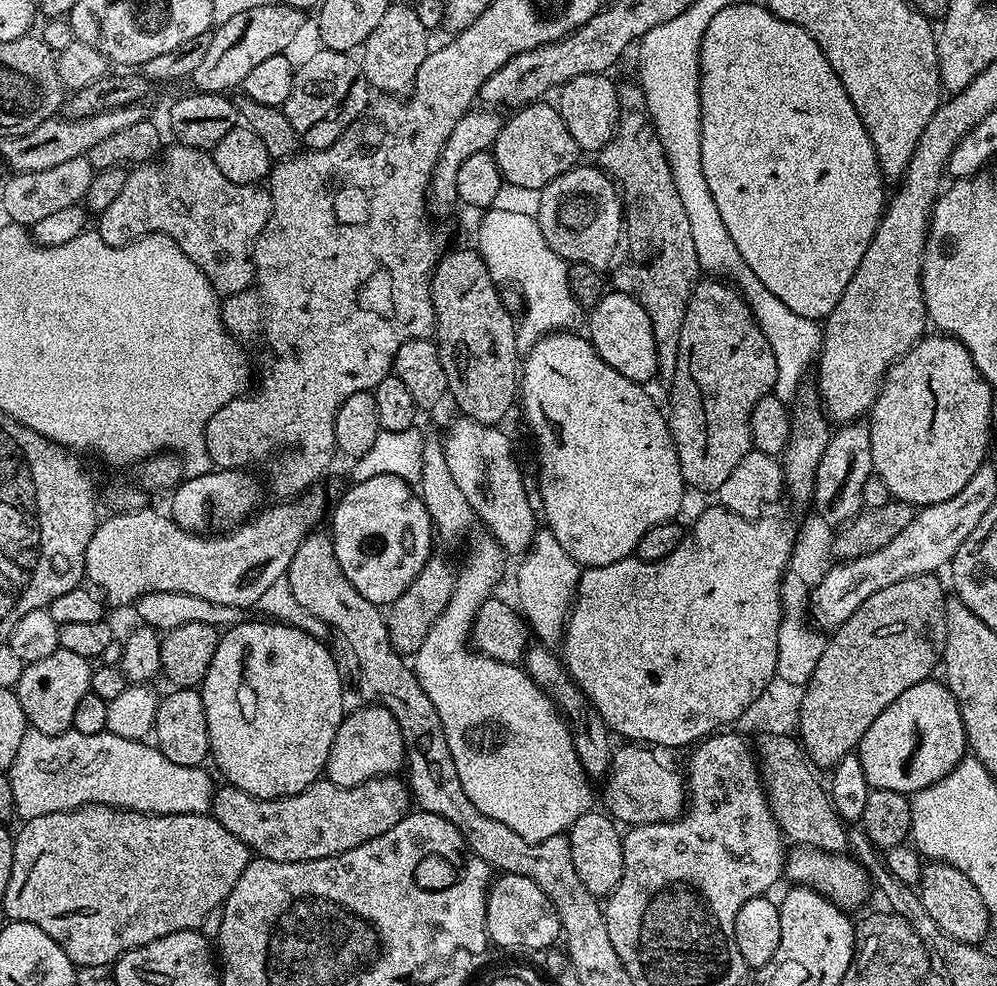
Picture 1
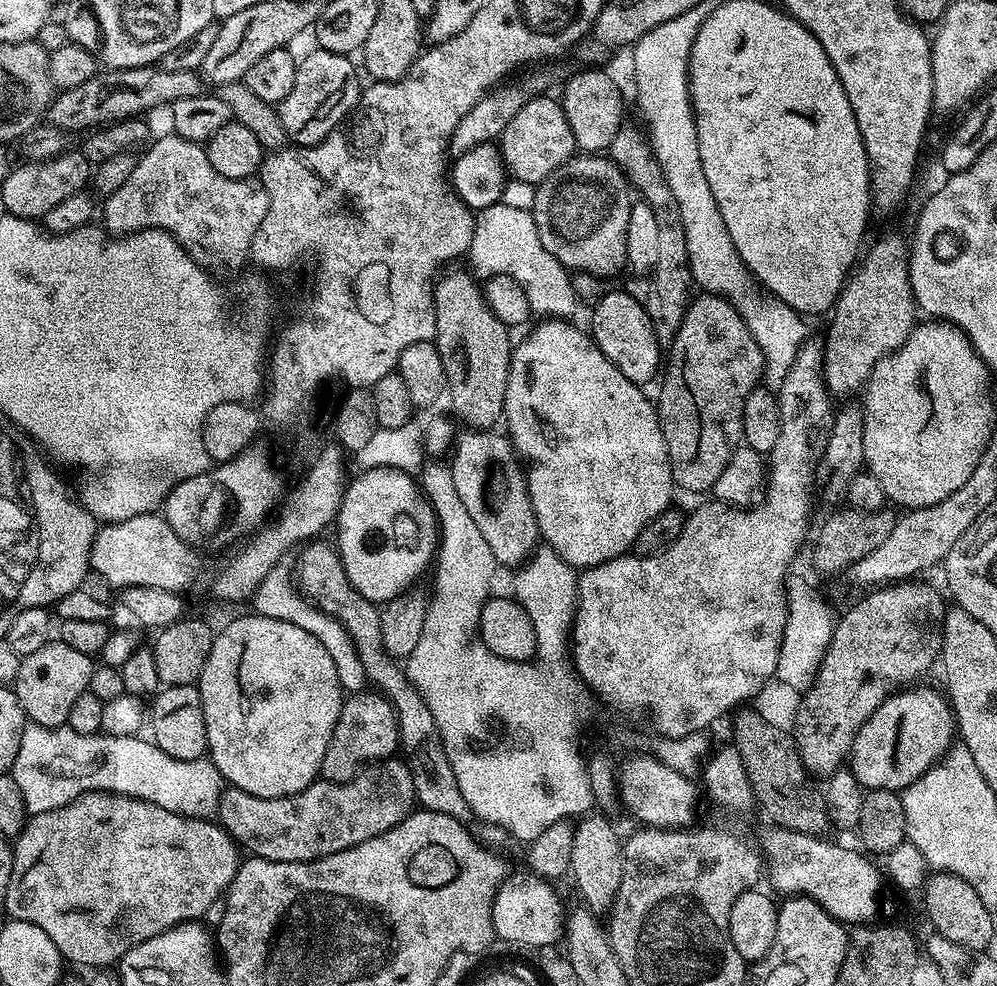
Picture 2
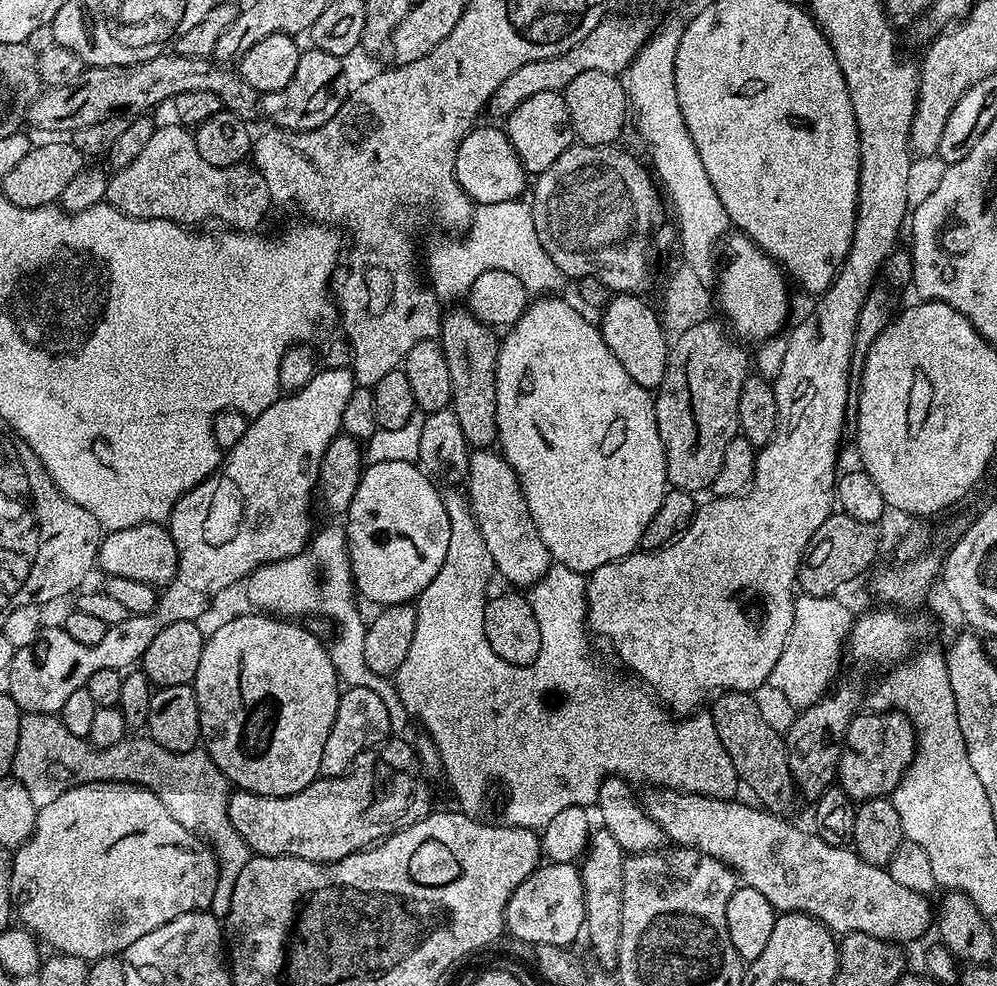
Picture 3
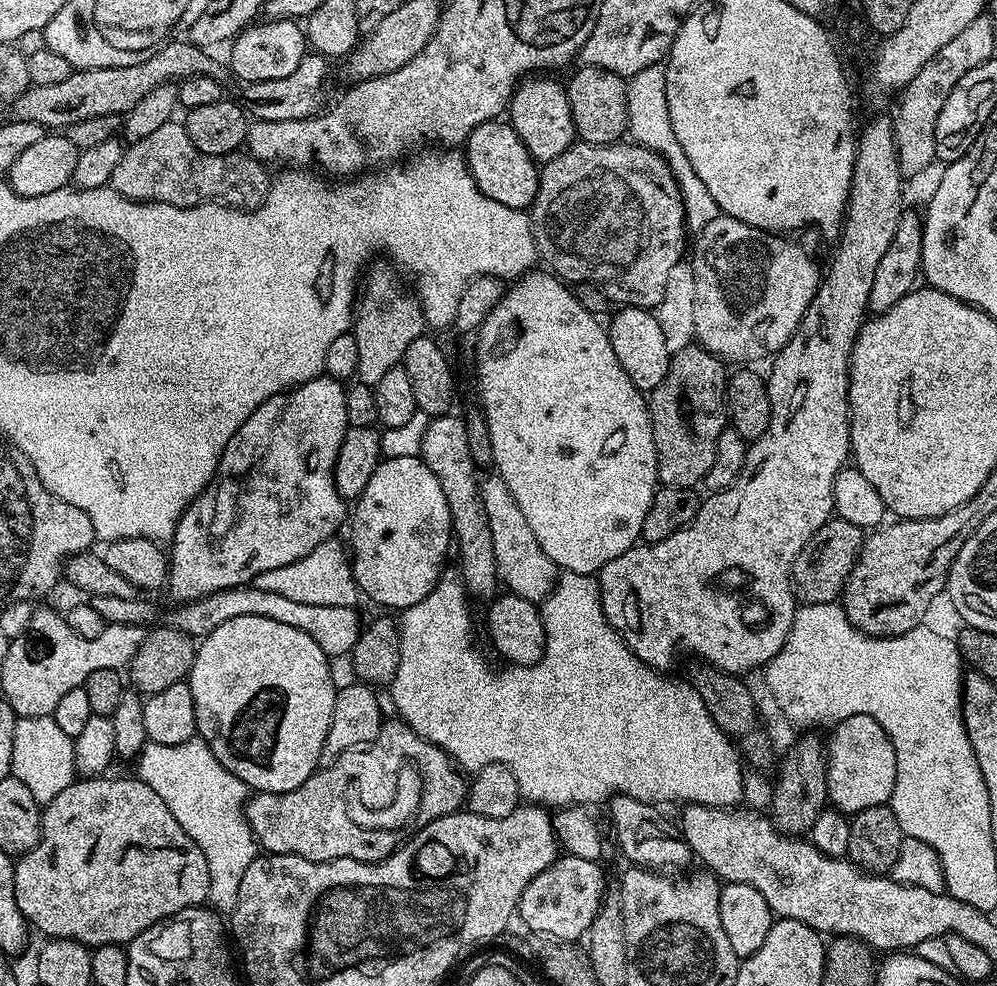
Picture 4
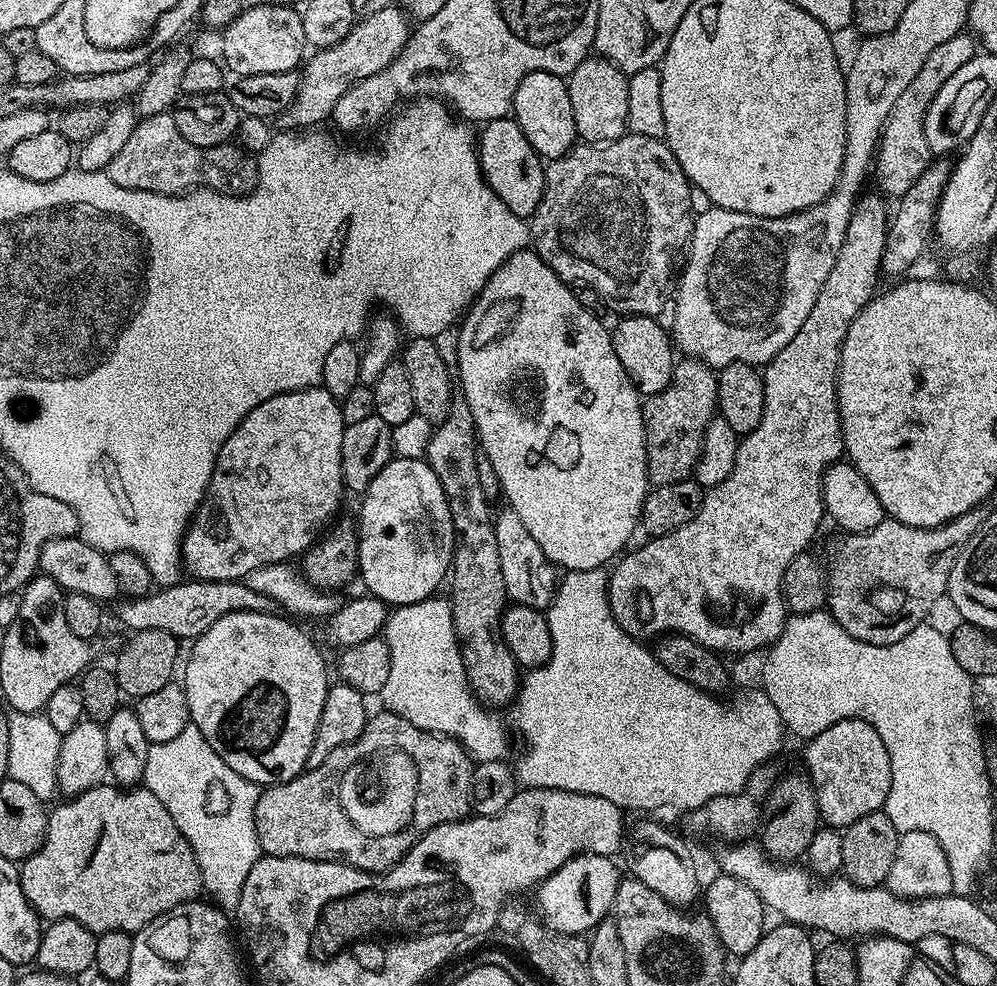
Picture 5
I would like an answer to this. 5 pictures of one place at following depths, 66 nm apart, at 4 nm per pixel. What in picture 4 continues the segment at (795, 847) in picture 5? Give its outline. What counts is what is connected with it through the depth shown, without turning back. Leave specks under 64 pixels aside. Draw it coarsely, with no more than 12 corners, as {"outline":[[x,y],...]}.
{"outline":[[804,734],[780,764],[770,819],[811,833],[829,803],[826,748]]}

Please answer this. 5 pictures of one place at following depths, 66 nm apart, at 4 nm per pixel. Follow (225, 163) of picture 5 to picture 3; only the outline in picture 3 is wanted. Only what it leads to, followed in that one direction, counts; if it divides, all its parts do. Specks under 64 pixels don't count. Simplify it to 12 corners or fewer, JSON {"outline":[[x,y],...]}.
{"outline":[[171,122],[109,179],[122,214],[256,230],[272,204],[247,163],[210,166]]}

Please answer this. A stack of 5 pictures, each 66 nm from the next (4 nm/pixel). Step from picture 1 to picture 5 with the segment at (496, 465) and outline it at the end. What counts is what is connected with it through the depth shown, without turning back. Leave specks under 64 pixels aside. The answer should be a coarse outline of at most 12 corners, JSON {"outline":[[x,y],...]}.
{"outline":[[511,510],[494,520],[512,604],[547,609],[558,572]]}

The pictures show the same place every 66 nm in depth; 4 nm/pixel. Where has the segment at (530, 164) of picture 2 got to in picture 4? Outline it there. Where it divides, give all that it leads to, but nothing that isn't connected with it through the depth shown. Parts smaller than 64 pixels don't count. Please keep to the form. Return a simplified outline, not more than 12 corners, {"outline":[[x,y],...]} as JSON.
{"outline":[[525,79],[506,109],[537,162],[577,139],[567,87]]}

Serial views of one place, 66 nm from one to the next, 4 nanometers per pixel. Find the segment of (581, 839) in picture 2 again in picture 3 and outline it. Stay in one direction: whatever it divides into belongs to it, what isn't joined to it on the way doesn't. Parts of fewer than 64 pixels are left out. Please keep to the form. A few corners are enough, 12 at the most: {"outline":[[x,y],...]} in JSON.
{"outline":[[600,826],[579,861],[584,932],[615,969],[626,853]]}

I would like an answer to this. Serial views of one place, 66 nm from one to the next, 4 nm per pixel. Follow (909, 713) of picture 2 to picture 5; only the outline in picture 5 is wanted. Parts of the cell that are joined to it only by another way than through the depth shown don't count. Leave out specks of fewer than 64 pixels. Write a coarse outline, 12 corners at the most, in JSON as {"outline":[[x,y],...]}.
{"outline":[[865,720],[805,744],[820,819],[883,809],[890,754]]}

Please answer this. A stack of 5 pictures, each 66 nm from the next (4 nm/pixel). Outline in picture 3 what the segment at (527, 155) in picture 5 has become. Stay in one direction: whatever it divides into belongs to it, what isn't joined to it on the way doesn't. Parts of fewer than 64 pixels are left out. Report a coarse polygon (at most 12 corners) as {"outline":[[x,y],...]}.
{"outline":[[473,126],[456,181],[473,205],[520,200],[526,173],[507,131]]}

